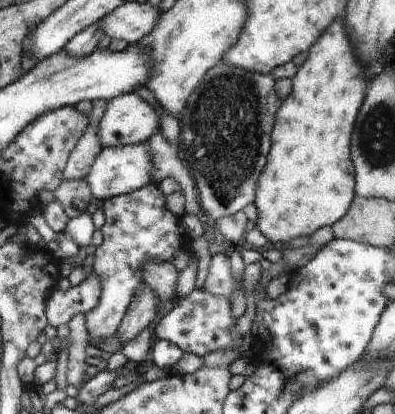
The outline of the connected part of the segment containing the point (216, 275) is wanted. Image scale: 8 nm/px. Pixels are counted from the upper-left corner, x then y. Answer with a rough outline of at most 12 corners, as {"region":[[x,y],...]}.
{"region":[[228,253],[212,255],[203,288],[232,301]]}

